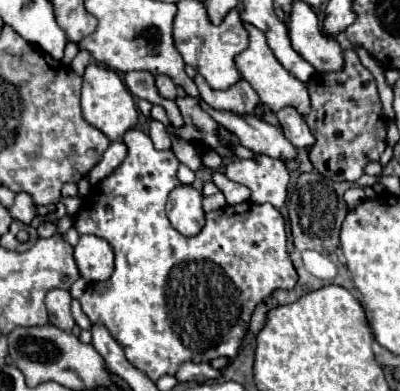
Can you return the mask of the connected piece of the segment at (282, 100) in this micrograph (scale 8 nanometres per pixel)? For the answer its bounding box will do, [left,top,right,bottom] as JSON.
[235,24,311,116]

